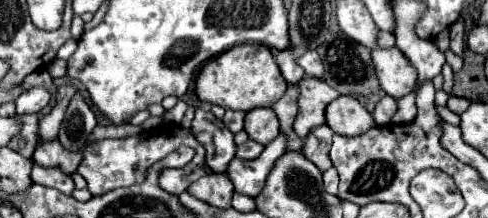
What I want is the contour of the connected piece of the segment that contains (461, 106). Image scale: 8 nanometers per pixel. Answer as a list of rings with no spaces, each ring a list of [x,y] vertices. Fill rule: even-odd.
[[[449,95],[449,101],[447,101],[447,107],[453,111],[453,113],[457,113],[457,115],[461,115],[467,107],[469,107],[469,99],[465,99],[465,97],[457,97],[457,95]]]

